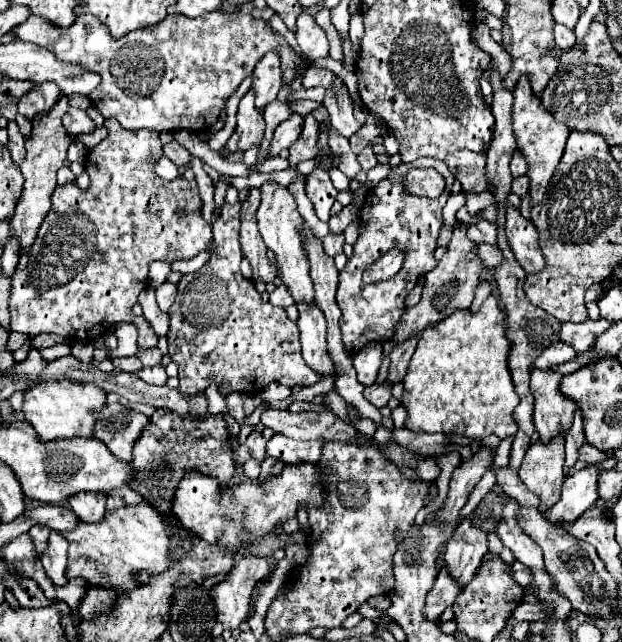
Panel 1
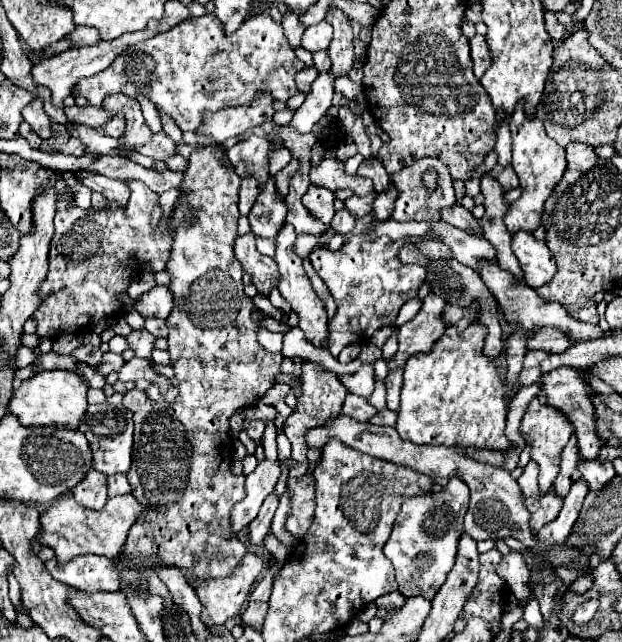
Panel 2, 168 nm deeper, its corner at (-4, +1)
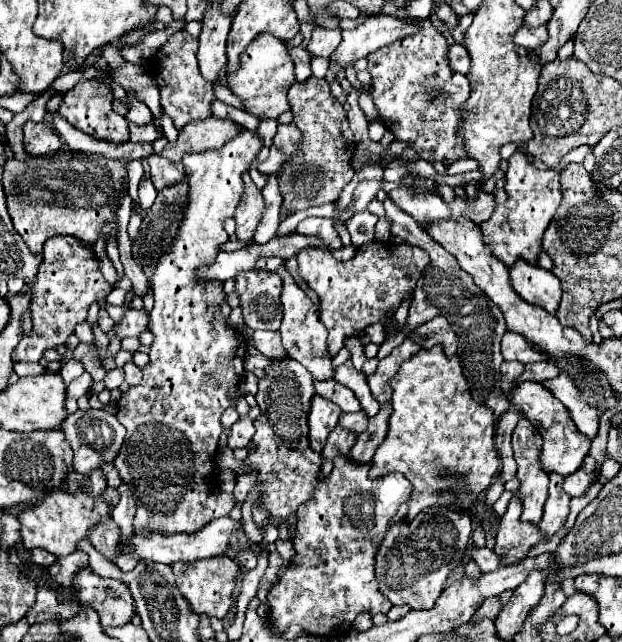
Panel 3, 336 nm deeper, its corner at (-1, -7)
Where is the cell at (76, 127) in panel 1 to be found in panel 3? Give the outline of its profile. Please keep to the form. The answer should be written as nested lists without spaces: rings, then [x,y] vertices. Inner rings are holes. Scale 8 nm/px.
[[[90,79],[90,81],[82,81],[70,91],[62,93],[62,101],[58,107],[60,117],[64,117],[72,127],[80,129],[86,135],[92,135],[96,139],[102,141],[116,141],[116,143],[124,143],[130,139],[128,133],[128,119],[122,117],[120,113],[116,113],[112,109],[113,91],[110,85],[100,83],[98,79]]]

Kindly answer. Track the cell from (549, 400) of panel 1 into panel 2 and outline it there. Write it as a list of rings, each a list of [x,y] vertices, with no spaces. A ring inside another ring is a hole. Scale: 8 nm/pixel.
[[[533,397],[527,413],[521,421],[521,433],[527,439],[527,443],[533,447],[531,449],[531,459],[539,463],[539,489],[543,493],[547,493],[555,481],[555,477],[559,475],[559,457],[573,433],[573,425],[571,421],[567,421],[567,417],[563,417],[563,413],[559,413],[559,409],[551,409],[551,405],[543,405],[539,401],[539,397]]]

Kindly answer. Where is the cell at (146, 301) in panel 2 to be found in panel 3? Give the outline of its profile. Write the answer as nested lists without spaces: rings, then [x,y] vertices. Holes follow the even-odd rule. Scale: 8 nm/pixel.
[[[128,309],[122,317],[122,321],[118,325],[114,325],[114,329],[108,333],[108,337],[138,337],[142,331],[148,329],[148,315],[142,311],[136,311],[136,309]]]

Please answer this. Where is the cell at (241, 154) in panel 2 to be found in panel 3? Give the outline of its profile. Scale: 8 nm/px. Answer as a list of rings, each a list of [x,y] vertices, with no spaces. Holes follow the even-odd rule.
[[[246,187],[244,197],[242,197],[240,205],[236,207],[236,217],[234,217],[238,241],[242,241],[246,245],[252,243],[252,235],[262,217],[262,209],[264,209],[262,191],[258,187]]]

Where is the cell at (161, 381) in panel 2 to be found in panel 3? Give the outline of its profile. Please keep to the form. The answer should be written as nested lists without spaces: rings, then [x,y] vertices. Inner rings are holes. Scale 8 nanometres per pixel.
[[[112,369],[112,371],[108,371],[106,377],[104,377],[104,387],[106,387],[108,391],[112,391],[112,389],[118,389],[122,381],[124,381],[124,371],[122,371],[122,369]]]

